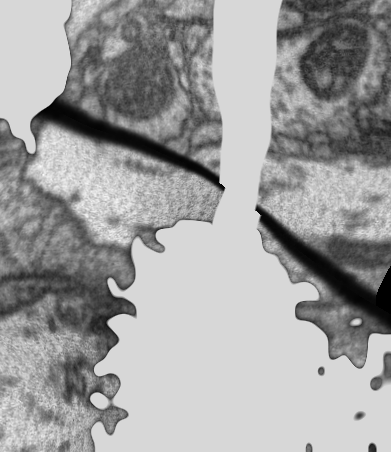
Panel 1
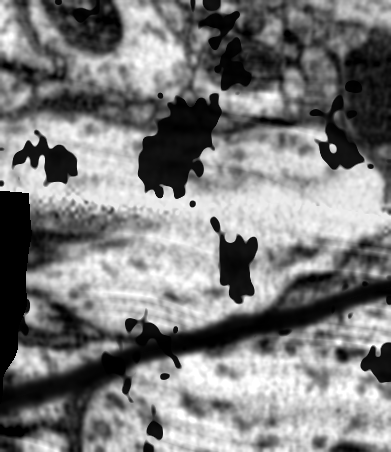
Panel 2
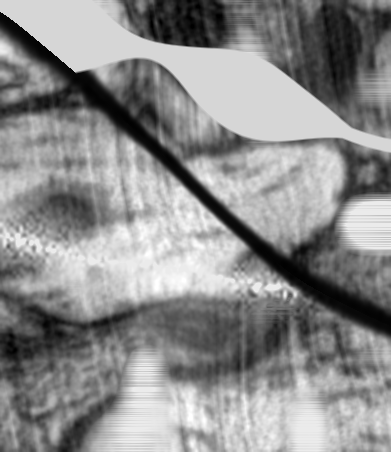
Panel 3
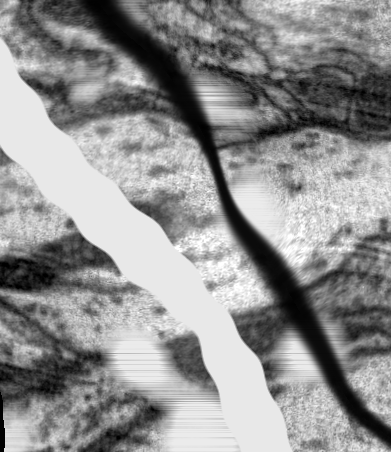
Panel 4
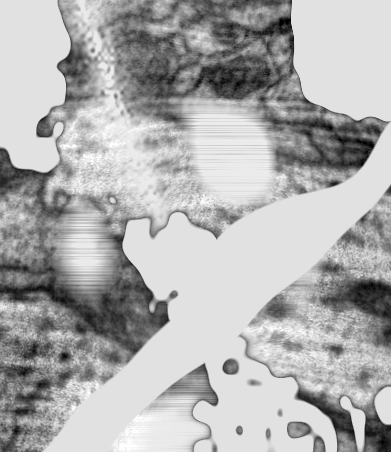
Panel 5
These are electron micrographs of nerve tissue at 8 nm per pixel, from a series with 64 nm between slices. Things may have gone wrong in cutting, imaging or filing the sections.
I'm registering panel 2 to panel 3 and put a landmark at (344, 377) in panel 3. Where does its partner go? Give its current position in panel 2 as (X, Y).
(342, 362)

